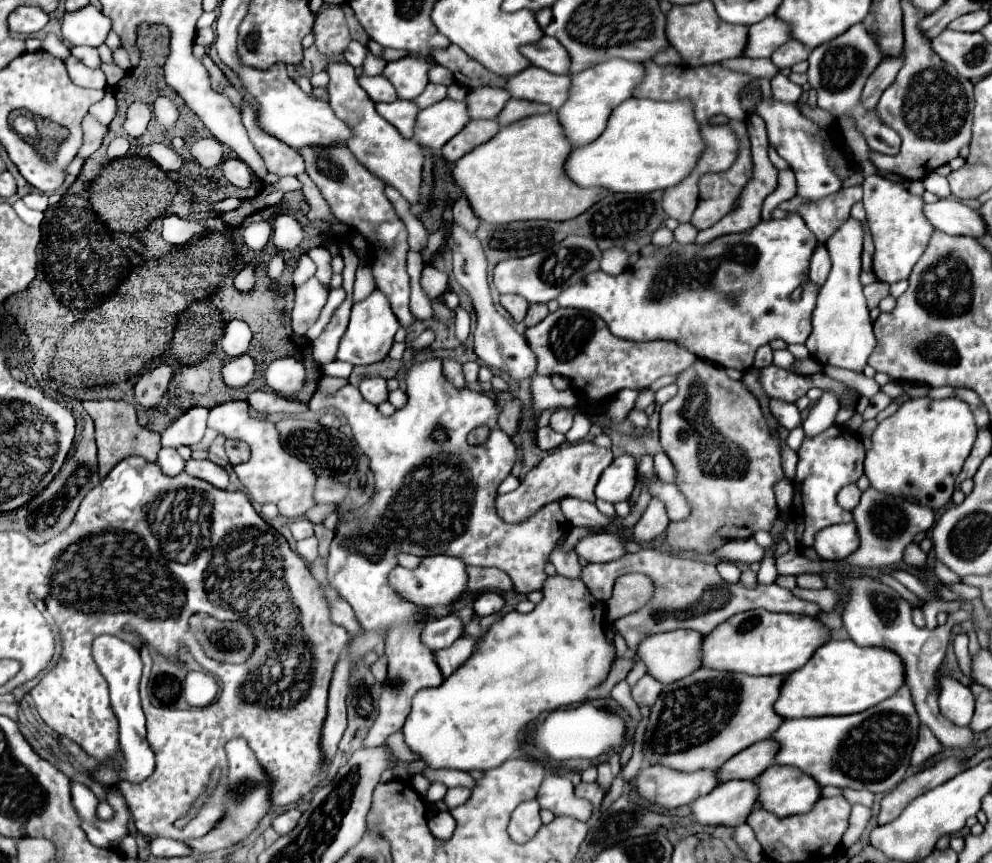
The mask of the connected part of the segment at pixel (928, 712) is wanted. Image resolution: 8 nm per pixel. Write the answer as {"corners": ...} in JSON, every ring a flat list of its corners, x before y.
{"corners":[[868,575,844,579,846,589,846,605,842,609,842,621,850,635,850,639,858,645,868,647,888,647,898,653,906,667,906,685,912,687,912,699,920,721,936,735,936,739,948,749,974,749,974,733,970,727,956,727,942,719,938,711,938,693,936,693,936,669,940,667,954,626,968,620,970,615,964,610,949,614,942,627,936,629,918,629,912,623,912,607,888,585,870,579]]}

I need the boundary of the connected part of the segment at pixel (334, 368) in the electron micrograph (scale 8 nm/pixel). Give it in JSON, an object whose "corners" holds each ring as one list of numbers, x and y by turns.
{"corners":[[332,361,332,363,326,363,326,365,322,367,322,371,324,371,324,375,328,375,328,377,344,377,344,379,348,379,350,373,352,373,352,363]]}

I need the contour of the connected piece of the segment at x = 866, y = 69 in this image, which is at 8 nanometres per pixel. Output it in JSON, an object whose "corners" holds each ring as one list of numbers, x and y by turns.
{"corners":[[862,23,854,25,840,37,832,39,828,43,822,43,810,51,808,73,824,75,824,81,832,81,832,83,810,83,810,85,812,85,812,89,818,91,818,107,828,111,834,117,834,121,838,121,840,117,850,117,854,121,856,129,866,139,868,147,874,147,874,151,882,151,882,153,884,151,898,153,898,149,900,149,898,133,892,127,880,123,882,119,878,117,878,113,868,111,860,101,864,83,872,75,872,71,878,67,880,61,882,61,882,53,878,49,874,35,868,33]]}

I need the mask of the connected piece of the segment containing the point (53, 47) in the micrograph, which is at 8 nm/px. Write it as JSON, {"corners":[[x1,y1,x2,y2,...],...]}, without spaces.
{"corners":[[46,37,46,39,42,41,42,49,48,51,48,53,52,53,52,55,58,57,58,59,68,59,68,57,70,57,68,45,64,45,58,37]]}

